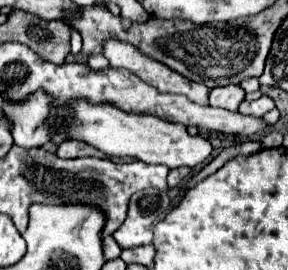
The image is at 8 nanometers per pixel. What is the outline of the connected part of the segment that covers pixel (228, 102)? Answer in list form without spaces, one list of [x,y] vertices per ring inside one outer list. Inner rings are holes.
[[[222,86],[222,88],[214,88],[210,92],[210,106],[220,106],[226,108],[230,112],[236,112],[240,102],[244,100],[244,88],[242,86]]]

